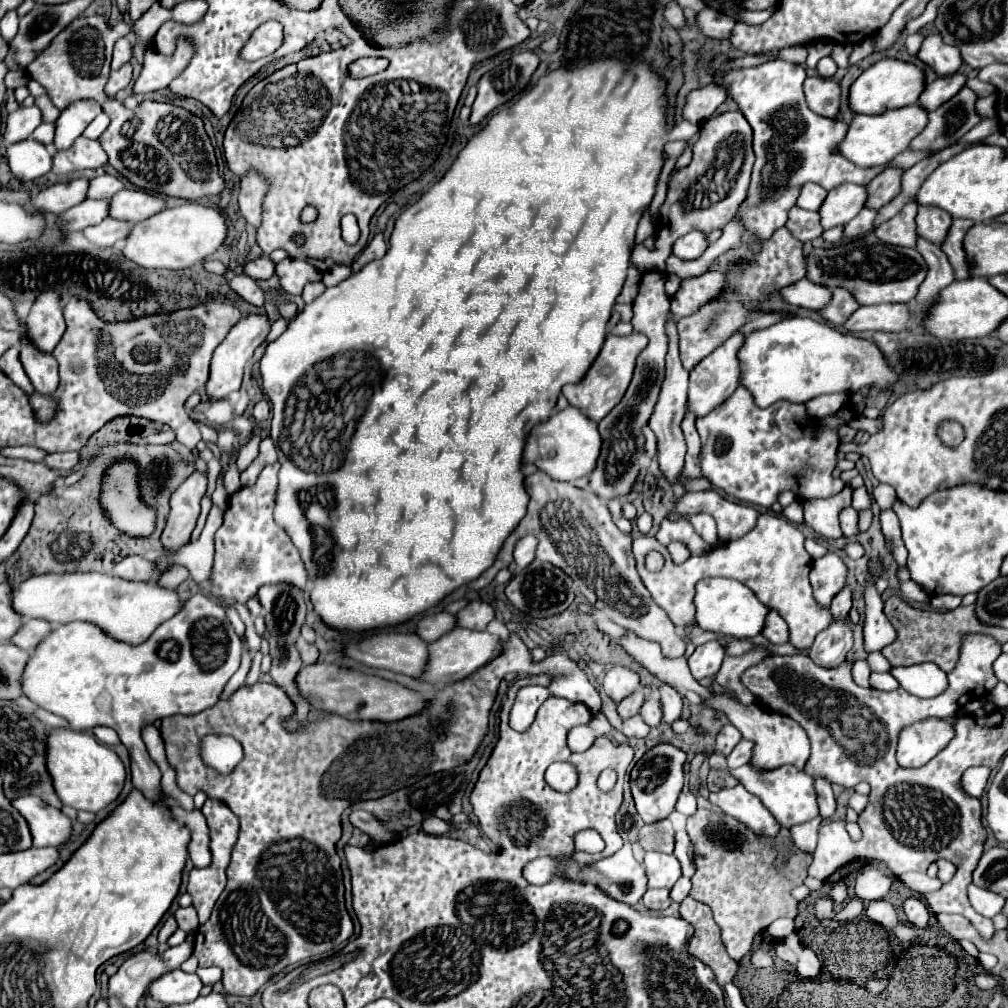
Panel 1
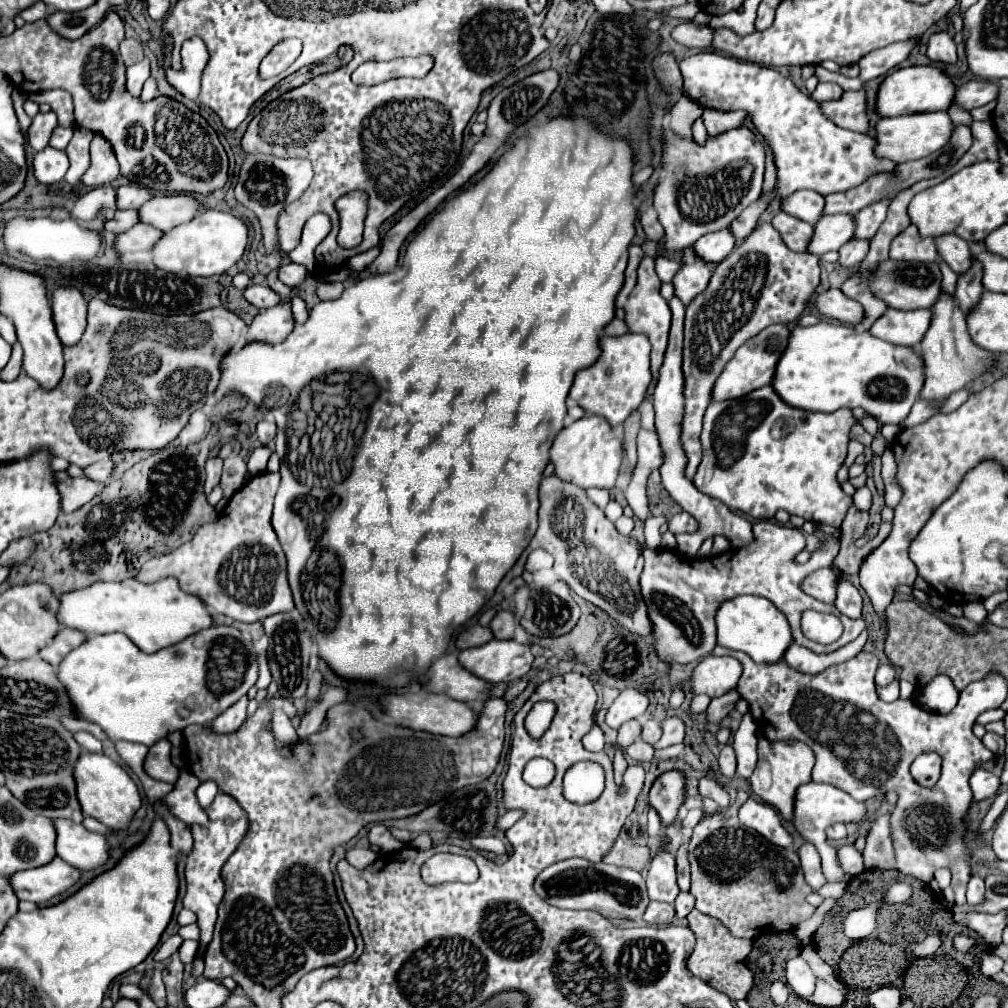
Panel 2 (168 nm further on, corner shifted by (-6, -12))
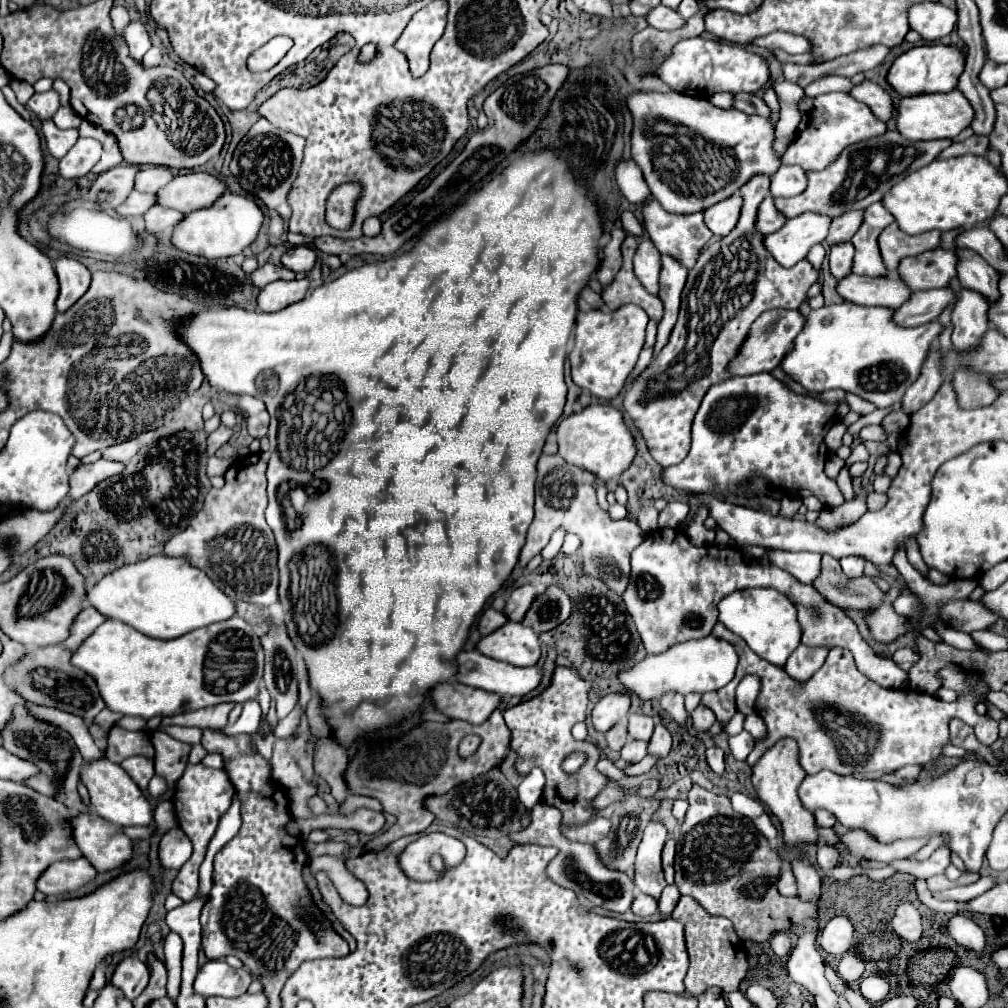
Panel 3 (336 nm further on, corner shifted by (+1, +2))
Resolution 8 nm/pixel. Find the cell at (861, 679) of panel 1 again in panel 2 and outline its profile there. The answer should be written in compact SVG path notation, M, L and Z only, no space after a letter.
M879 666L875 672L875 686L885 686L897 678L897 670L893 666Z

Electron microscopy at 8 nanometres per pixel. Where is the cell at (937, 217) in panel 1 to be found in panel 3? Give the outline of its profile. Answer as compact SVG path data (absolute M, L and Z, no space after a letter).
M956 248L956 252L960 258L958 260L958 280L960 280L962 288L982 294L990 304L998 302L1000 272L996 268L992 268L986 260L982 260L982 256L978 256L972 250Z

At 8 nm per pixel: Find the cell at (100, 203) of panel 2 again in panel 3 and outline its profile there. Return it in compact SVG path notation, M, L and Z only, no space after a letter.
M120 164L108 172L102 172L96 178L96 182L92 184L88 200L96 202L100 192L108 192L110 194L110 208L118 208L120 204L126 202L126 198L134 190L134 180L136 180L138 172L140 172L140 168L130 166L130 164Z

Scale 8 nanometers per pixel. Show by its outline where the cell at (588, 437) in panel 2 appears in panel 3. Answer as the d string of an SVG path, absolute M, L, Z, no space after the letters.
M594 402L586 406L582 412L572 414L566 420L562 420L556 434L558 434L558 446L560 446L558 454L568 464L584 468L604 482L628 470L636 456L636 440L632 432L628 430L628 426L624 424L622 412L610 404Z

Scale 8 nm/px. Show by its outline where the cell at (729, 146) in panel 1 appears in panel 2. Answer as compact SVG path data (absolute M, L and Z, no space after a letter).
M749 128L727 130L715 138L707 138L703 146L697 146L693 140L681 140L673 134L667 136L661 178L653 202L659 214L659 222L665 228L665 246L663 250L657 250L657 254L661 252L663 256L669 256L675 252L683 252L685 248L693 246L693 242L697 242L701 236L727 228L749 204L753 204L759 198L763 172L765 172L765 150Z

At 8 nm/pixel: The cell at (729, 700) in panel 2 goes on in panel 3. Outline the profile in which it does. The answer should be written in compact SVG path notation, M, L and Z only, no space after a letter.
M698 706L690 716L692 716L692 726L696 732L708 732L712 728L712 724L716 722L714 712L706 706Z

